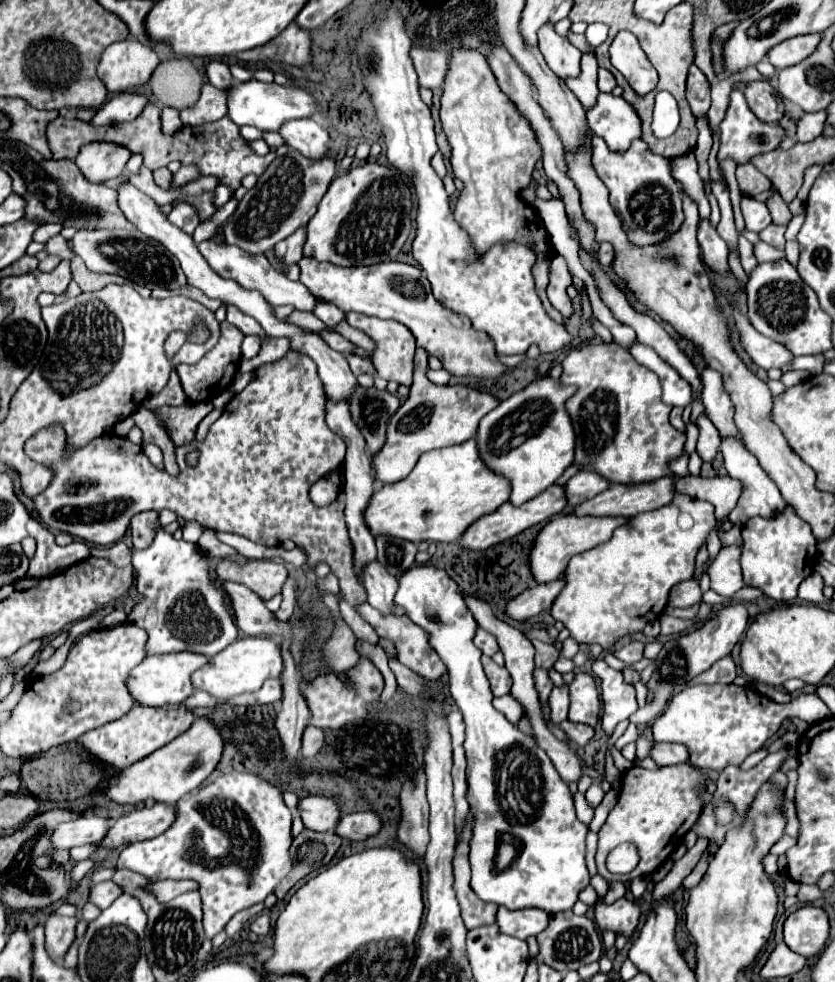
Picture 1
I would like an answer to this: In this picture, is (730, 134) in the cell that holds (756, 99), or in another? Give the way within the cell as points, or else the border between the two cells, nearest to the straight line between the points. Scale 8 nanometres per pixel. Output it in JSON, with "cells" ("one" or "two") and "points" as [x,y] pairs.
{"cells":"two","points":[[742,88],[749,109],[761,121],[770,124],[779,122]]}

